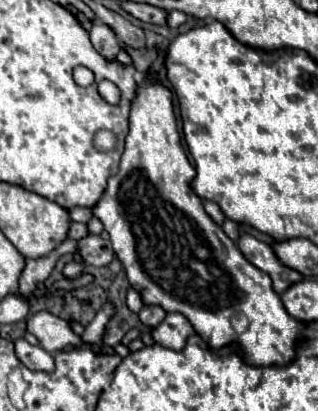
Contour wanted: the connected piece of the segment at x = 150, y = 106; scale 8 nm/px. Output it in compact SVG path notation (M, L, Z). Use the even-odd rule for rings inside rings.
M146 76L132 102L130 132L126 136L120 172L108 180L108 186L92 208L92 214L110 234L114 252L120 258L130 284L140 290L144 304L158 304L166 312L182 312L210 348L222 348L222 344L238 340L246 352L248 364L290 364L290 360L294 360L294 340L302 340L302 324L286 312L280 296L272 290L270 276L254 268L224 230L204 212L202 200L188 186L194 174L196 170L188 162L176 130L172 94ZM238 312L242 312L250 322L248 330L242 334L236 334L230 324L230 318Z

